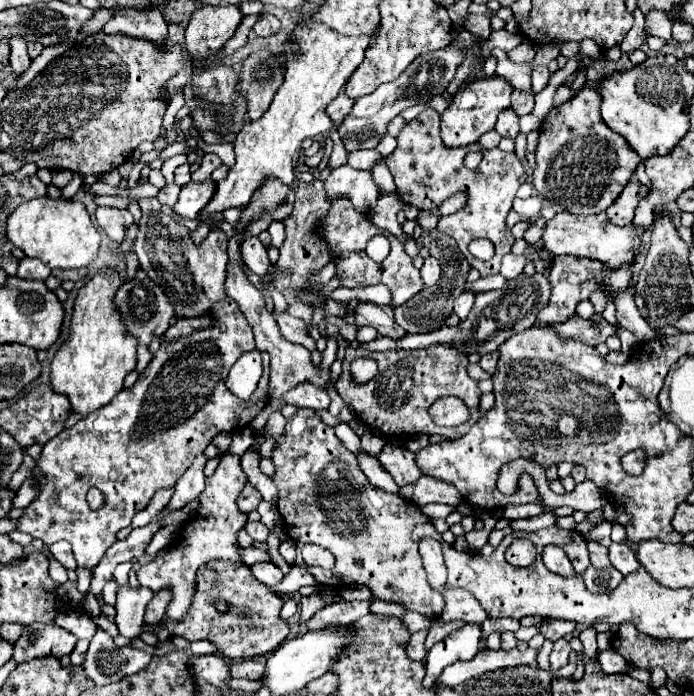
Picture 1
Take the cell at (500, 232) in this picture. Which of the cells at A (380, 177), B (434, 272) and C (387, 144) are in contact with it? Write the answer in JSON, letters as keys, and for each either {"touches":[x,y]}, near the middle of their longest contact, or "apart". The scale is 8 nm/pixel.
{"A":{"touches":[392,176]},"B":"apart","C":{"touches":[394,148]}}

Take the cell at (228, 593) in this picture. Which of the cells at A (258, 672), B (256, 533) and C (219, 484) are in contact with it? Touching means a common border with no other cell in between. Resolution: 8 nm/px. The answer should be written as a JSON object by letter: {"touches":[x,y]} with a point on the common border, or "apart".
{"A":{"touches":[247,659]},"B":"apart","C":{"touches":[195,585]}}

